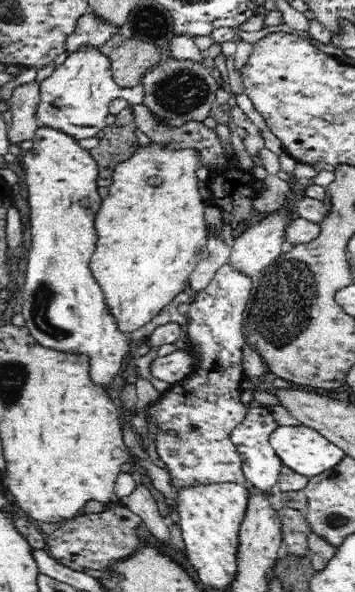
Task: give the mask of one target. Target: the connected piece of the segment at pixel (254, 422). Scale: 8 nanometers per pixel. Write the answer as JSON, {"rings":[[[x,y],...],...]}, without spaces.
{"rings":[[[261,405],[249,407],[245,419],[231,432],[231,441],[236,446],[242,460],[242,470],[247,485],[262,491],[265,495],[273,495],[277,491],[281,469],[284,466],[282,460],[275,454],[270,442],[270,435],[280,425],[274,420],[268,407]]]}

